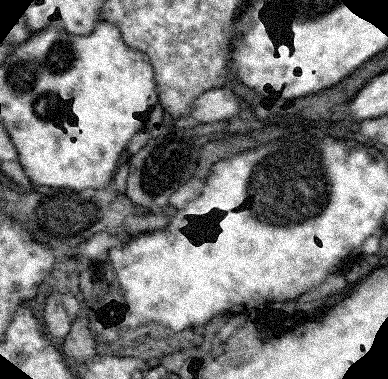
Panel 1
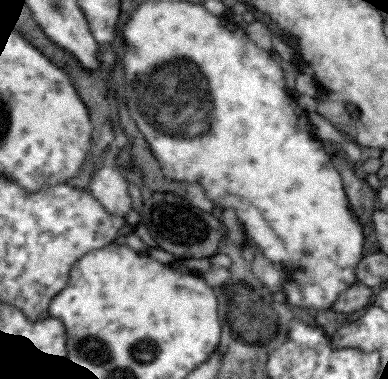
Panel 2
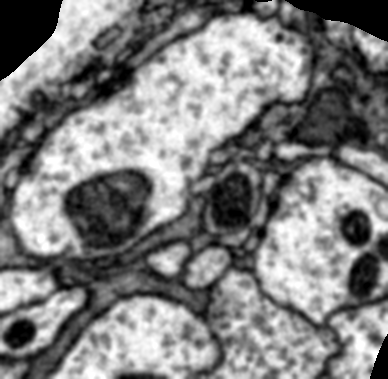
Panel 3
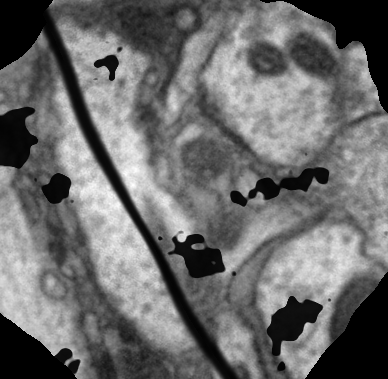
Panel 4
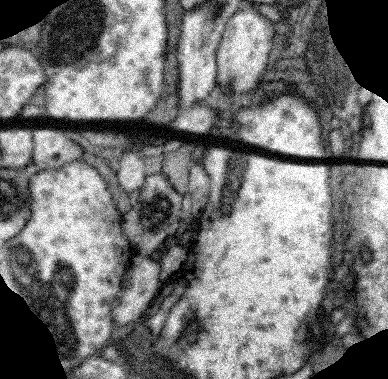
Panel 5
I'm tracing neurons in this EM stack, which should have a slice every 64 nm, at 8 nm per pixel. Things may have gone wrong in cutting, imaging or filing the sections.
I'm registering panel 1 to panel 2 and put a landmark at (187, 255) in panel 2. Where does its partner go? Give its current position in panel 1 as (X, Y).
(132, 170)

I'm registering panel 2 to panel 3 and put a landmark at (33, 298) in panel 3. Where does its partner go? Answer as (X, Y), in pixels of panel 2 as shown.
(94, 23)

